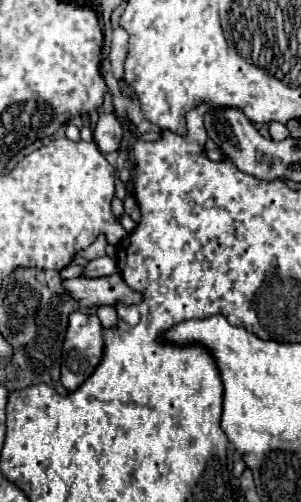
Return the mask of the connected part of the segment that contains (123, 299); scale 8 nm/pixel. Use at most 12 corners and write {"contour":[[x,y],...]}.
{"contour":[[120,273],[68,279],[82,307],[134,305],[142,295]]}

